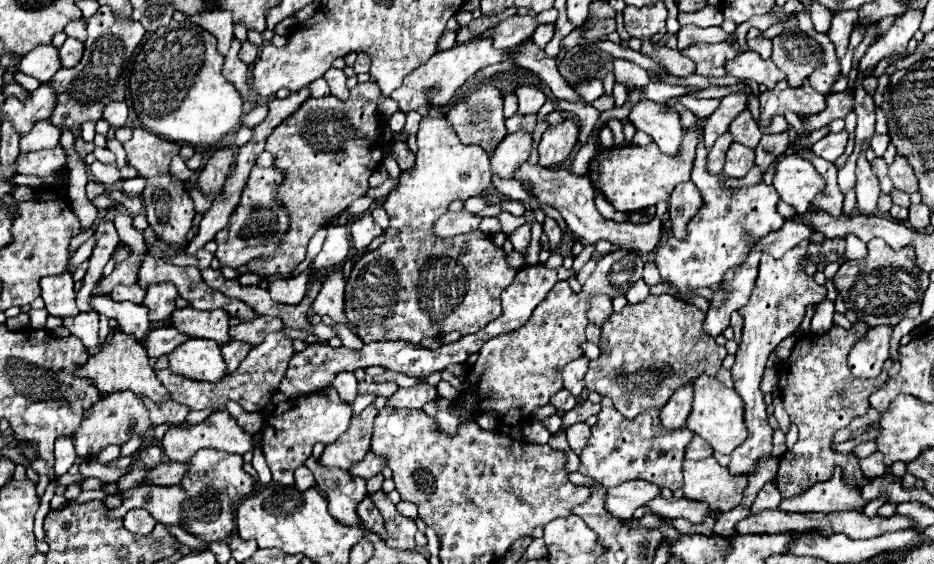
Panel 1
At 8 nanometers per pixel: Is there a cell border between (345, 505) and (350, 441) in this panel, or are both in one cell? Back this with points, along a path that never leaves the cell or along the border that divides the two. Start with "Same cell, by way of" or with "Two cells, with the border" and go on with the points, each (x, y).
Two cells, with the border (319, 459), (321, 466), (337, 467), (341, 470), (349, 470)

